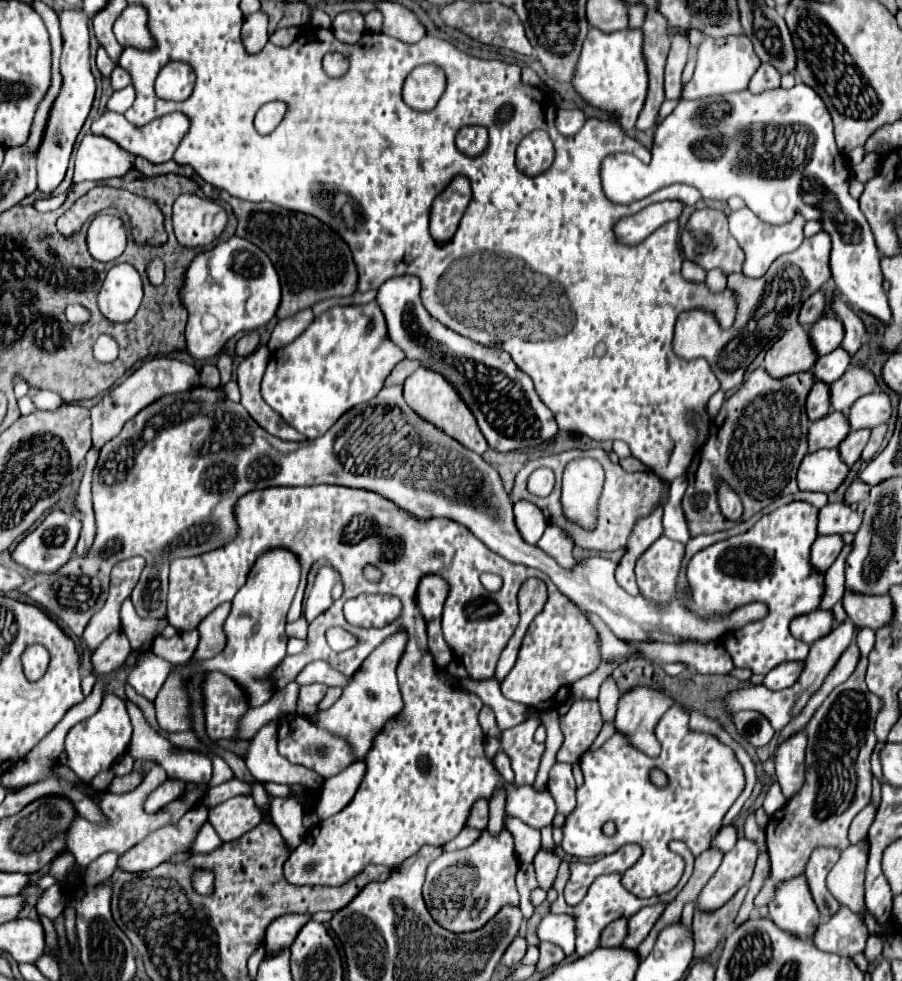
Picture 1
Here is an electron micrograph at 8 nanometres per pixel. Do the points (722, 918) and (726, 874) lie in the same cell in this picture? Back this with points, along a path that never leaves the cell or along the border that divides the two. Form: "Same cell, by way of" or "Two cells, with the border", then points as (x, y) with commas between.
Two cells, with the border (697, 909), (702, 912), (716, 911), (723, 907), (723, 905), (726, 905), (727, 901), (730, 901), (739, 889), (748, 886)

